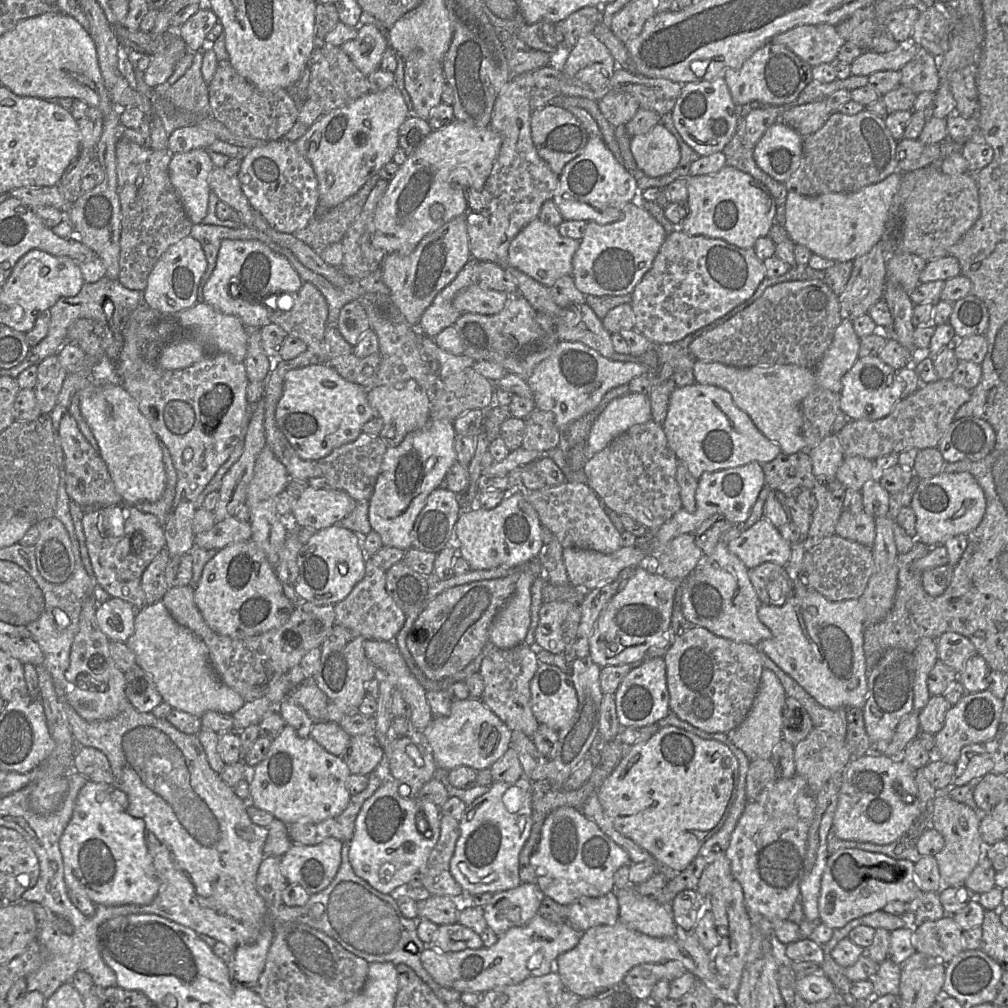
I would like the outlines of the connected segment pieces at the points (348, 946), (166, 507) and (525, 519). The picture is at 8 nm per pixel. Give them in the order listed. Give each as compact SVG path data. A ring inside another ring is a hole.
M343 844L341 864L332 882L324 890L310 895L302 906L281 904L276 912L276 926L285 922L298 922L318 929L352 954L368 963L391 962L394 965L406 964L433 990L446 1004L460 999L461 993L446 988L434 981L421 963L421 953L425 943L417 935L418 919L403 916L395 896L383 894L358 877L349 862L349 848Z
M160 441L163 452L163 462L166 473L166 486L161 498L154 502L141 502L136 505L137 509L146 514L151 514L157 517L159 523L163 526L167 521L167 516L170 512L176 493L177 473L174 468L171 455L165 445Z
M521 491L507 495L504 492L503 500L493 509L479 508L461 512L453 530L453 542L458 555L466 560L471 570L514 568L518 565L525 565L536 559L543 549L539 517Z

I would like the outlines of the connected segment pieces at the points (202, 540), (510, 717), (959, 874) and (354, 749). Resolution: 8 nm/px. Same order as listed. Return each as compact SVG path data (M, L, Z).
M231 516L216 522L210 530L195 535L193 548L219 551L231 544L248 541L250 538L250 523Z
M518 645L509 649L495 649L488 654L480 666L483 680L481 701L513 731L523 732L532 737L538 728L530 705L530 682L538 668L536 649Z
M936 792L932 816L932 827L944 838L943 849L935 855L943 886L964 885L965 880L977 866L980 858L986 856L988 844L983 842L979 824L980 812L951 799L946 792Z
M374 735L351 736L343 759L351 774L369 776L380 764L384 750Z

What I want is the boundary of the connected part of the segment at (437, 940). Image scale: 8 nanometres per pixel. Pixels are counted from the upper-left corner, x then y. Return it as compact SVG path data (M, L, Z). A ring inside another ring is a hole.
M459 923L439 925L429 944L442 952L484 947L479 934Z

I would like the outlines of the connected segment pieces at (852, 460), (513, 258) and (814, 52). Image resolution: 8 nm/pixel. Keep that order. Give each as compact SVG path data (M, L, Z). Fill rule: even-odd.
M845 457L837 470L836 479L846 489L861 491L867 482L877 477L874 461L862 457Z
M538 218L528 223L511 241L508 249L509 264L537 282L550 287L563 276L571 276L573 255L580 240L563 237L556 227L541 222Z
M830 24L802 25L775 36L771 43L790 49L810 66L835 64L845 40Z

